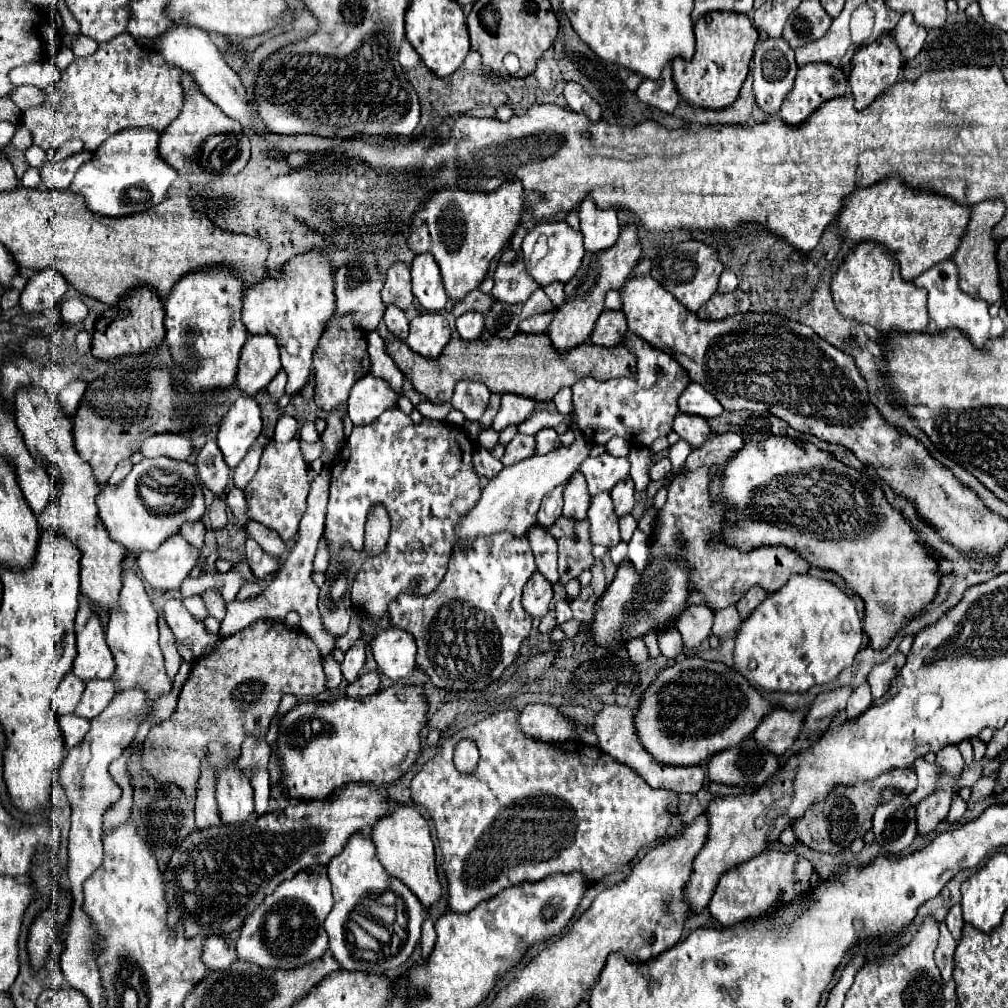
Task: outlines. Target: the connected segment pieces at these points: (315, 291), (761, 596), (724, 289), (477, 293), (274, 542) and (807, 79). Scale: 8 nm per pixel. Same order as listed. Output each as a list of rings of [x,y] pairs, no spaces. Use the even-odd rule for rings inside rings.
[[[305,253],[293,257],[279,275],[265,277],[265,283],[253,285],[243,297],[243,325],[249,335],[271,335],[277,339],[281,349],[281,361],[289,359],[287,389],[289,397],[299,395],[303,387],[313,379],[313,351],[319,345],[321,333],[327,321],[333,317],[335,295],[333,295],[333,269],[327,259]]]
[[[753,585],[753,587],[745,593],[745,597],[737,603],[737,609],[739,609],[739,613],[741,613],[741,619],[749,617],[749,613],[751,613],[757,605],[761,605],[765,599],[767,599],[767,591],[765,591],[761,585]]]
[[[723,271],[721,277],[719,277],[719,287],[717,287],[717,293],[729,293],[737,289],[737,277],[731,273],[731,271]]]
[[[475,289],[473,293],[469,293],[465,297],[465,301],[461,301],[461,305],[453,305],[453,301],[447,301],[447,311],[451,307],[451,313],[455,317],[467,313],[467,311],[475,311],[475,313],[481,313],[481,315],[489,315],[491,313],[491,307],[493,307],[493,297],[483,293],[481,289]]]
[[[249,521],[245,533],[247,533],[247,537],[255,539],[261,545],[261,549],[267,555],[271,555],[271,557],[281,557],[285,553],[285,543],[281,541],[281,537],[275,531],[267,529],[265,525],[255,523],[255,521]]]
[[[809,63],[799,67],[795,85],[785,97],[777,115],[789,123],[803,123],[821,103],[845,95],[847,75],[841,67],[831,63]]]

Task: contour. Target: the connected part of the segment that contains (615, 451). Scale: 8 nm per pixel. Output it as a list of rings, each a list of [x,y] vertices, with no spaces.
[[[615,437],[615,439],[611,439],[611,441],[607,441],[605,443],[605,447],[607,447],[607,451],[611,453],[611,455],[615,455],[615,457],[625,457],[627,453],[629,453],[629,449],[631,449],[631,445],[627,443],[627,441],[623,441],[623,439],[619,439],[619,437]]]

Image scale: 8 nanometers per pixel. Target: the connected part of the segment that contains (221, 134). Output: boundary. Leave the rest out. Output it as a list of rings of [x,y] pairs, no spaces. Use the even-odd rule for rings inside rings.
[[[187,73],[182,75],[182,87],[185,93],[183,109],[159,137],[161,159],[181,175],[201,177],[201,185],[213,185],[225,177],[233,177],[243,171],[251,155],[251,145],[249,135],[245,133],[241,123],[225,117],[225,113],[221,113],[221,109],[217,109],[217,105],[213,105],[197,89]]]

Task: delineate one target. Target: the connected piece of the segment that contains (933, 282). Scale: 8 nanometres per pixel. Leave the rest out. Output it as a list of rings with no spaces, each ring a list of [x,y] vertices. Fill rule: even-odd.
[[[947,259],[947,261],[941,261],[941,263],[933,265],[925,273],[921,273],[913,283],[917,287],[927,289],[927,293],[929,293],[929,297],[927,297],[929,317],[937,323],[939,331],[957,329],[957,331],[961,331],[969,337],[973,347],[983,347],[985,345],[985,341],[989,339],[989,325],[991,325],[987,303],[981,301],[981,299],[973,299],[967,293],[959,291],[959,287],[957,287],[957,267],[955,267],[953,261]]]

